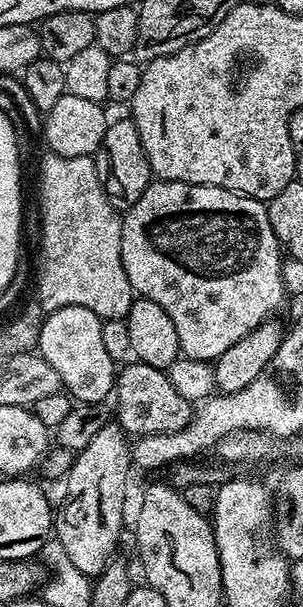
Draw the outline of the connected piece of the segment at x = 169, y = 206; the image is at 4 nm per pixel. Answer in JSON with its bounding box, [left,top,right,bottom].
[121,179,287,363]

